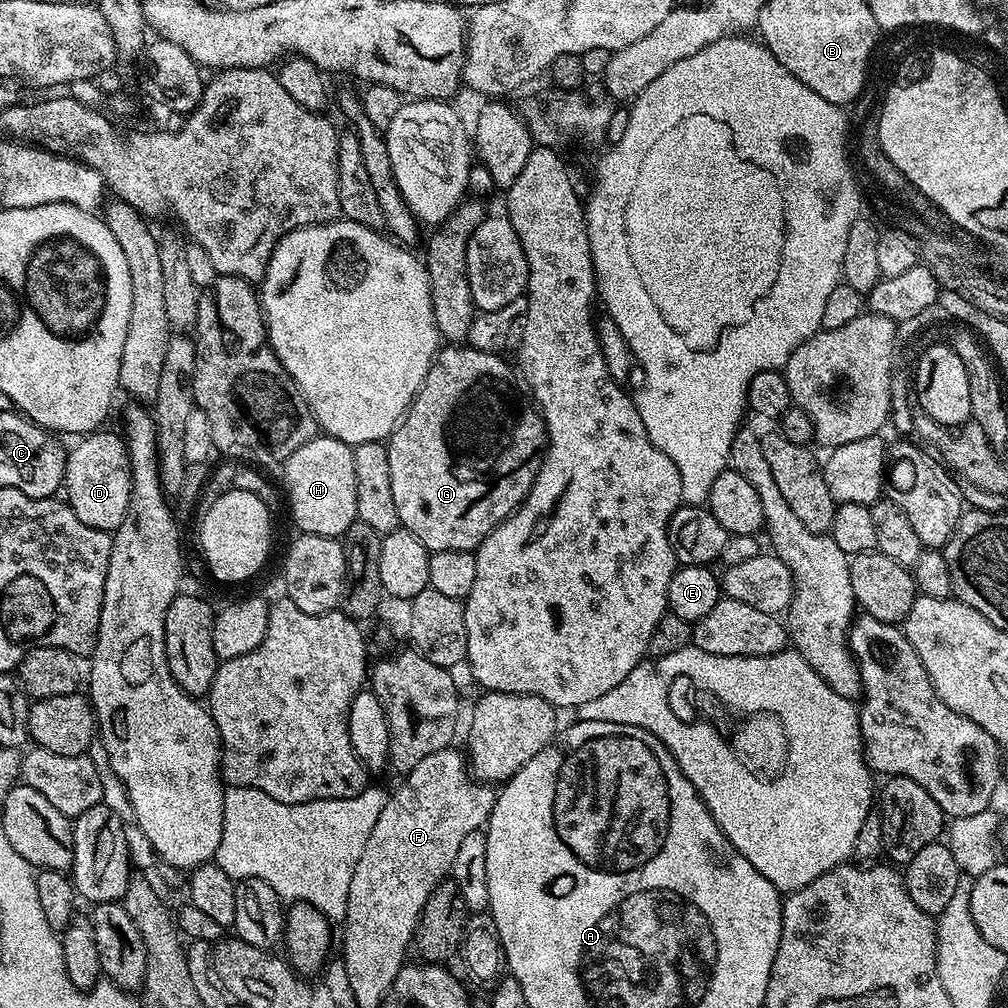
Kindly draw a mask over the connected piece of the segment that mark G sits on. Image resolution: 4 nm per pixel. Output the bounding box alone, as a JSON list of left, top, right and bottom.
[386,346,548,553]

